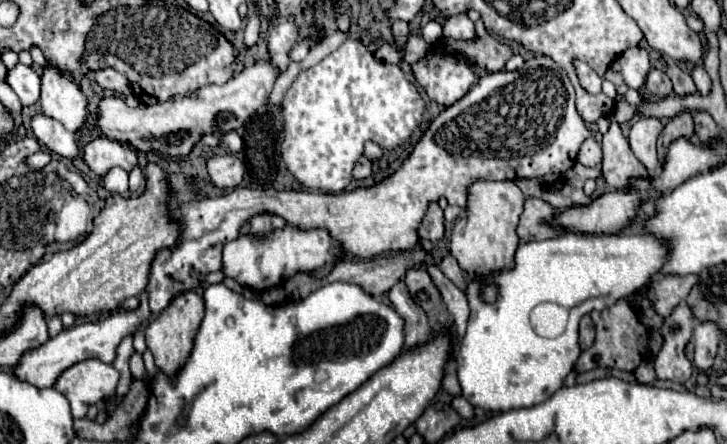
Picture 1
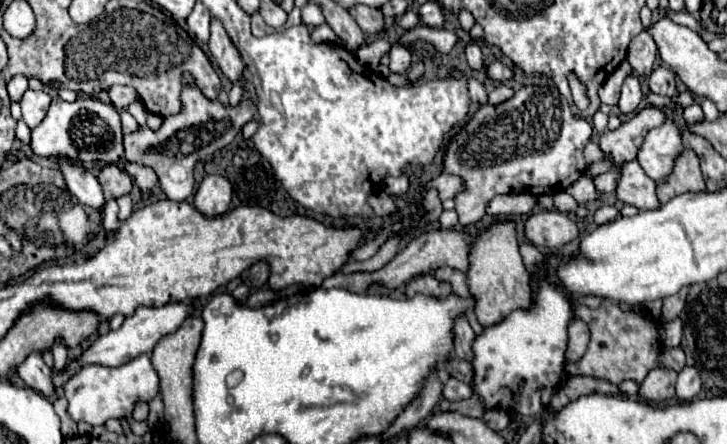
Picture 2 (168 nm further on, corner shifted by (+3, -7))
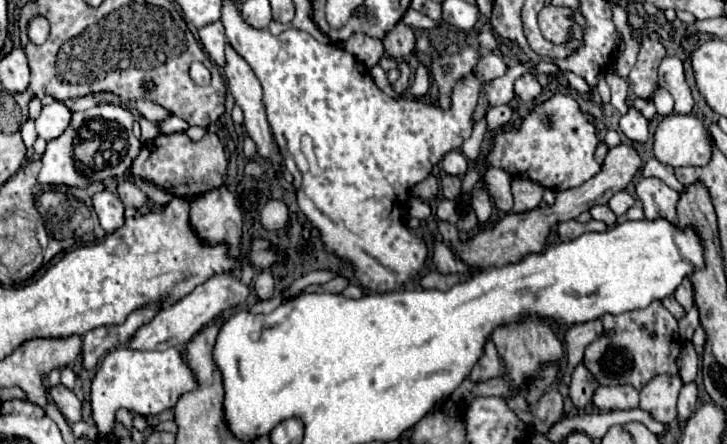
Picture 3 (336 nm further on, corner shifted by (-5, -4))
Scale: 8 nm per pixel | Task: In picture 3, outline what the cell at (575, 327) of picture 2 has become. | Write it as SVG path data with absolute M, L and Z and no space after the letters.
M593 320L591 324L571 326L565 332L563 344L565 344L565 354L567 354L567 364L565 364L565 370L561 374L563 382L569 382L571 368L575 368L575 364L579 364L583 360L583 352L587 348L587 344L591 344L595 338L599 338L599 332L603 332L601 320Z

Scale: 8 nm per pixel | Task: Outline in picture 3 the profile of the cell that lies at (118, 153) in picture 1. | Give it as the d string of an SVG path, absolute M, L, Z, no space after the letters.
M123 180L121 184L119 184L119 188L117 188L117 194L119 194L119 198L121 198L121 202L127 206L127 208L141 208L141 206L145 206L147 204L147 194L145 192L141 192L141 188L139 186L135 186L131 180Z

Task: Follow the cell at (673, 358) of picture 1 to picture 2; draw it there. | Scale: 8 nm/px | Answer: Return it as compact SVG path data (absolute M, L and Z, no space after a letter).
M655 367L641 383L639 395L647 401L659 401L659 403L675 399L675 381L677 381L677 371Z

